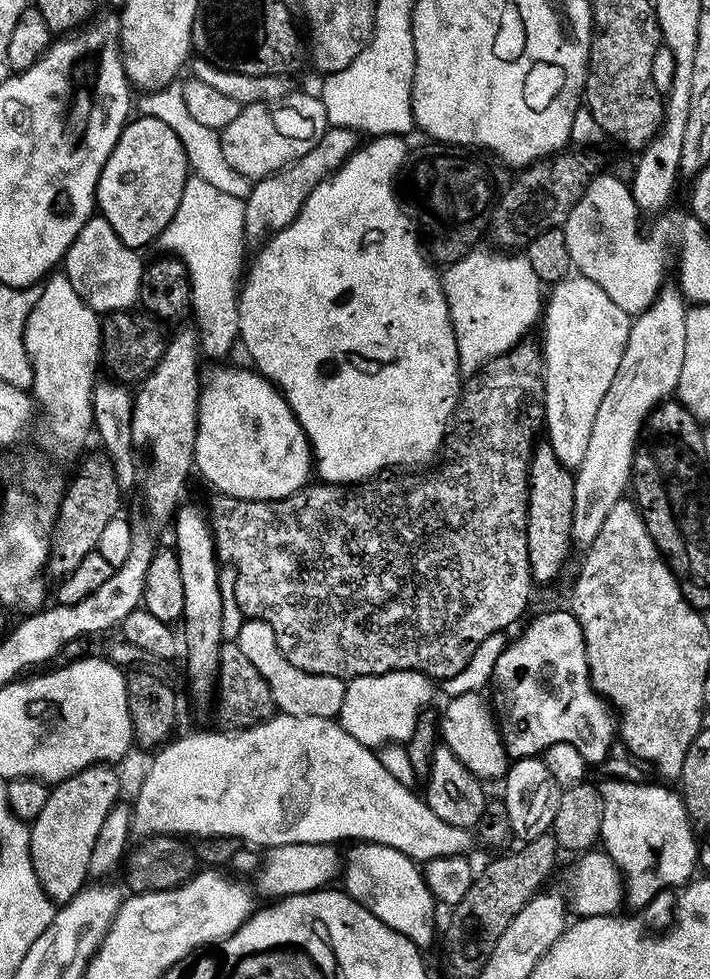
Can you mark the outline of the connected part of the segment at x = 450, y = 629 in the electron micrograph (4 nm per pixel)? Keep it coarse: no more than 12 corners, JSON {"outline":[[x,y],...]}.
{"outline":[[542,356],[428,477],[213,495],[298,670],[457,675],[528,608]]}

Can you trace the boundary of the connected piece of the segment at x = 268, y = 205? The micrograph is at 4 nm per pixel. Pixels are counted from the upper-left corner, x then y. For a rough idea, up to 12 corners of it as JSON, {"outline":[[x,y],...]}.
{"outline":[[332,126],[310,154],[255,181],[245,237],[271,240],[357,147]]}

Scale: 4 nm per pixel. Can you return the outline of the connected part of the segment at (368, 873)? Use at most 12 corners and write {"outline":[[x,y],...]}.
{"outline":[[356,842],[343,891],[427,949],[437,905],[421,865]]}

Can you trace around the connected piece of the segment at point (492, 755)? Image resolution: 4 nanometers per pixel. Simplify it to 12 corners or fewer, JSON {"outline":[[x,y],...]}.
{"outline":[[479,691],[451,697],[443,747],[489,782],[506,776],[493,709]]}

